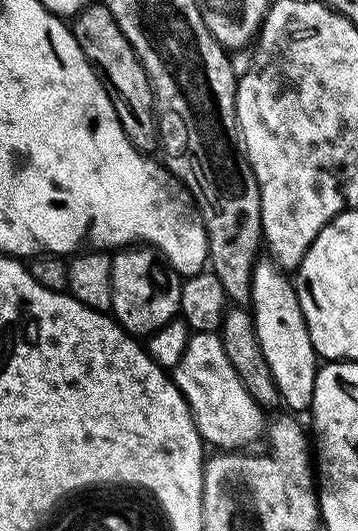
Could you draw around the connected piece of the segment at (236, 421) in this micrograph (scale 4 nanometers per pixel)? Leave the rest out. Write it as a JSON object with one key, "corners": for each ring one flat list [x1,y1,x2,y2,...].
{"corners":[[198,331,188,336,182,361,171,368,172,380,182,393,192,414,194,425,205,444,216,449,248,449,261,442,266,431,266,411,254,401,223,348,221,336,215,331]]}

